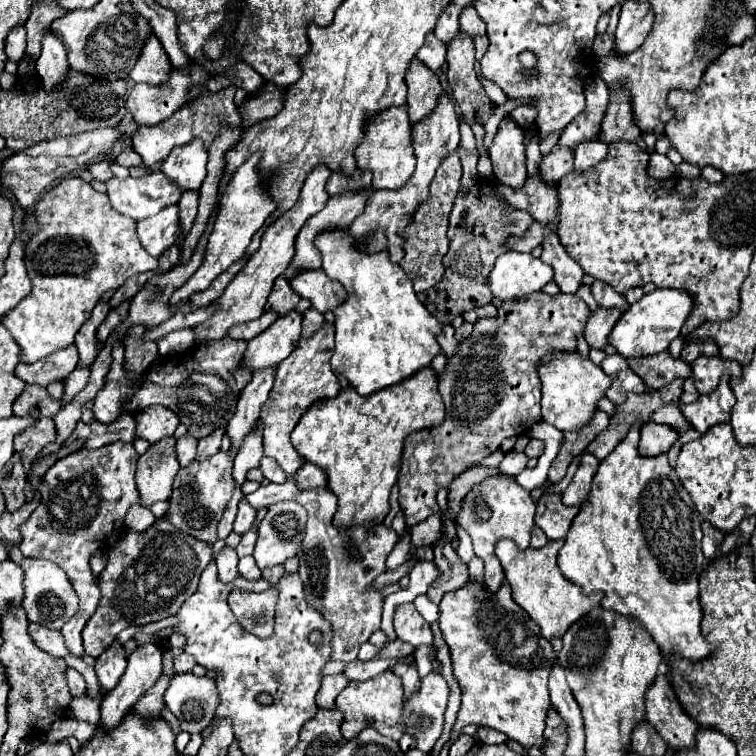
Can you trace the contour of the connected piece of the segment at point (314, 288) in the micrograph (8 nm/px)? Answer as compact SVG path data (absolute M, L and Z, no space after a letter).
M304 270L290 278L290 286L302 298L308 298L318 312L334 310L338 304L344 302L346 292L340 282L328 278L324 270Z

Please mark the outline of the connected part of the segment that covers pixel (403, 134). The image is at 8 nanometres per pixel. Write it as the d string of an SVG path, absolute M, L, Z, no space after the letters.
M390 106L390 108L378 112L376 116L366 120L364 138L356 146L354 156L356 156L358 168L372 170L372 174L374 174L372 186L376 190L382 190L382 188L396 190L412 176L414 166L416 166L416 158L414 158L410 132L412 132L412 126L408 122L406 106Z

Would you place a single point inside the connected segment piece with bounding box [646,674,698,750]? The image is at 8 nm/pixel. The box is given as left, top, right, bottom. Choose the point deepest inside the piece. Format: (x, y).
(663, 711)

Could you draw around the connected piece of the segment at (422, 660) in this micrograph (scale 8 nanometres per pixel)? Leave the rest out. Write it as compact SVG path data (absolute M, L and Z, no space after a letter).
M416 650L416 668L420 678L432 672L432 660L434 660L434 652L432 650Z

